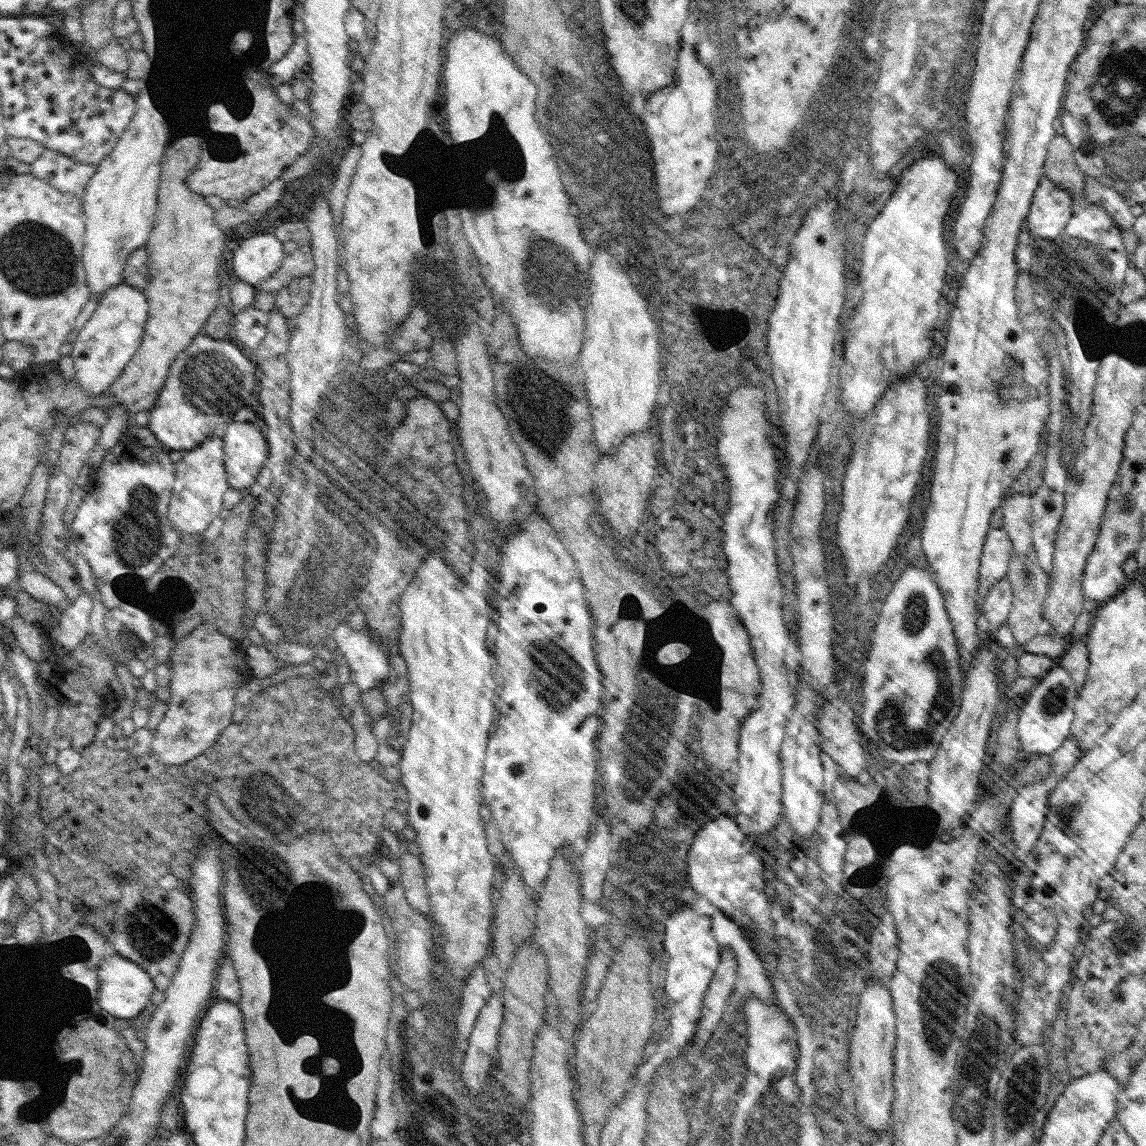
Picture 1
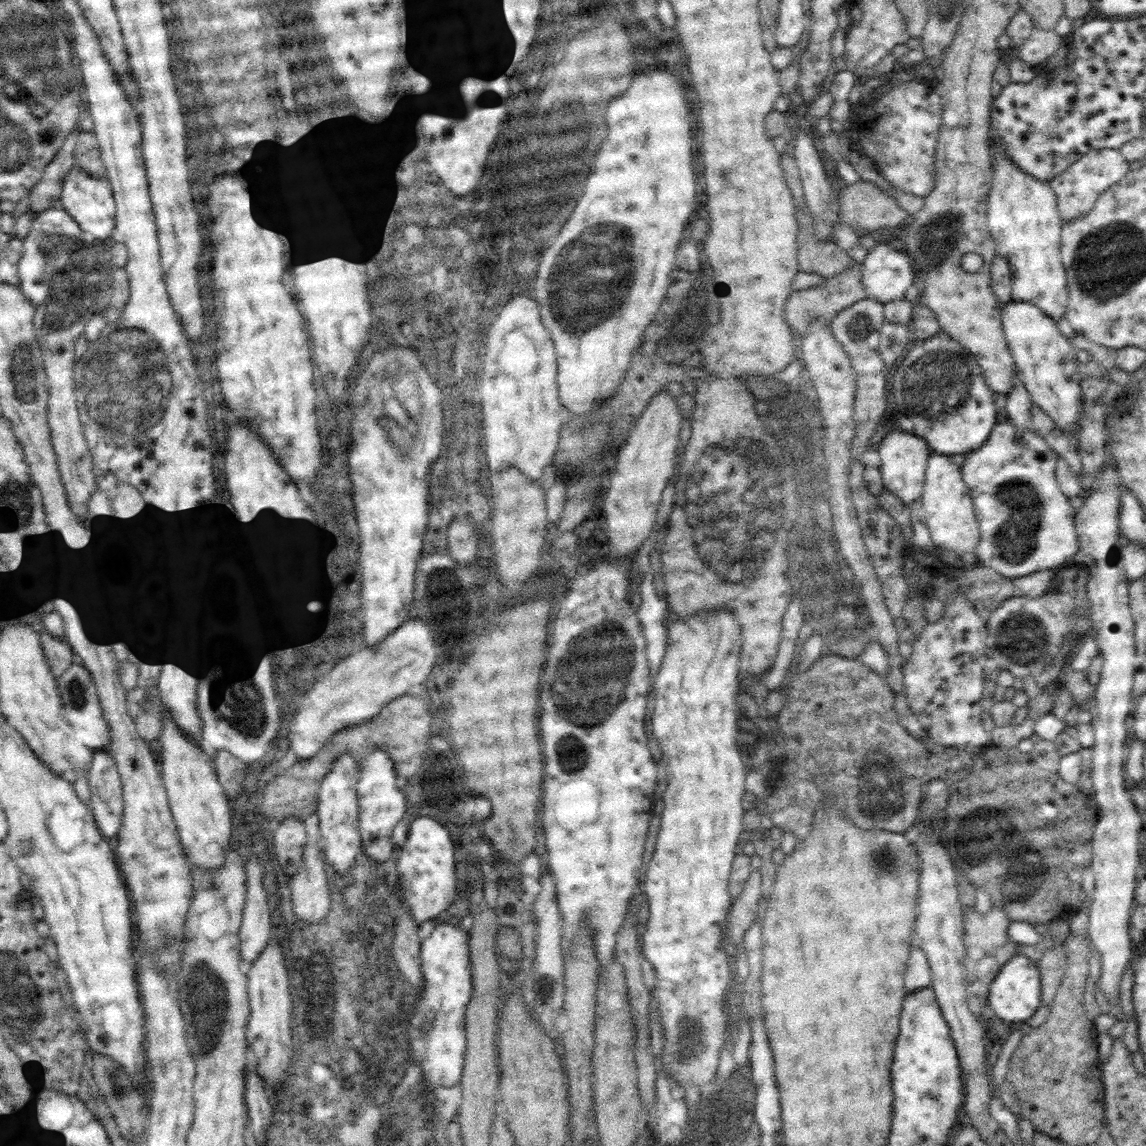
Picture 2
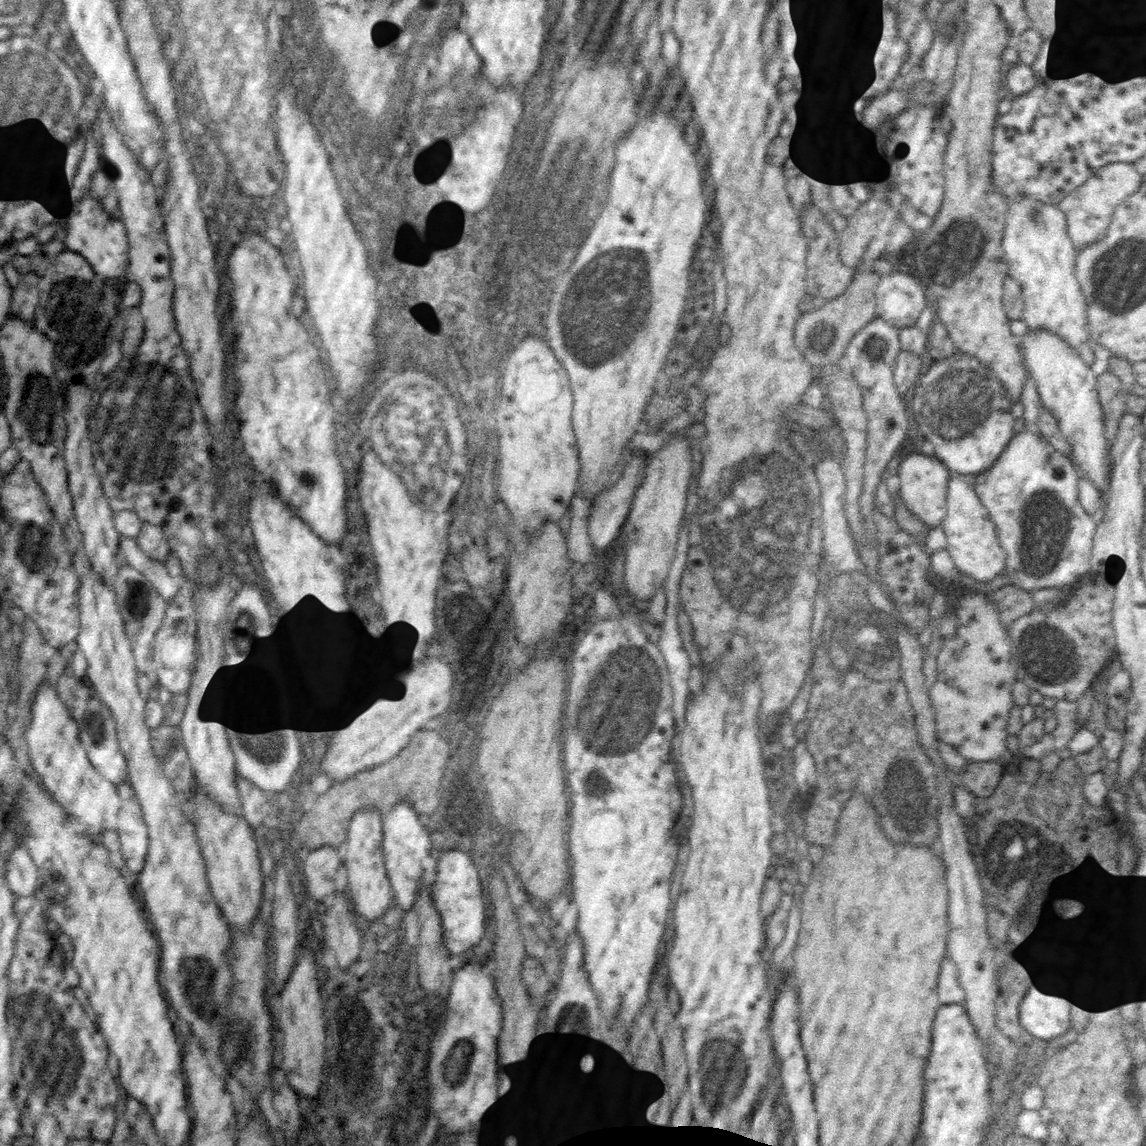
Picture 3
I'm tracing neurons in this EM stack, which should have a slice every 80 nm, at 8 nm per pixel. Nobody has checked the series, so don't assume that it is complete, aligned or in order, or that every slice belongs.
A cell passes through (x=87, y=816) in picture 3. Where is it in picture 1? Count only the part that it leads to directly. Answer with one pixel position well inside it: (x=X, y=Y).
(x=1123, y=642)

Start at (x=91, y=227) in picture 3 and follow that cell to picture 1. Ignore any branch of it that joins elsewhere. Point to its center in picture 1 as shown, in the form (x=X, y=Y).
(x=1050, y=211)

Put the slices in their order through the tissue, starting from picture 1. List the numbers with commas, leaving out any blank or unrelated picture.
1, 2, 3

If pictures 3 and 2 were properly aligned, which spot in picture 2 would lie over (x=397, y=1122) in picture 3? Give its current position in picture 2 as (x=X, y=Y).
(x=361, y=1089)

